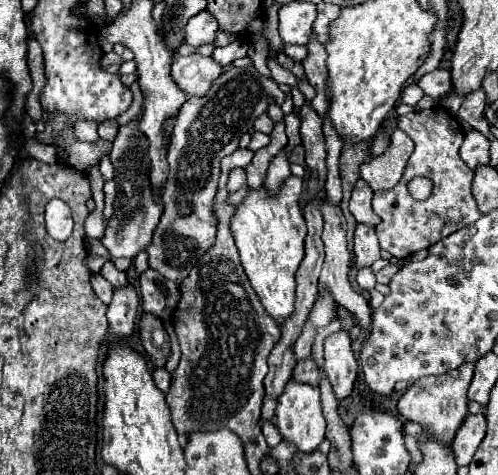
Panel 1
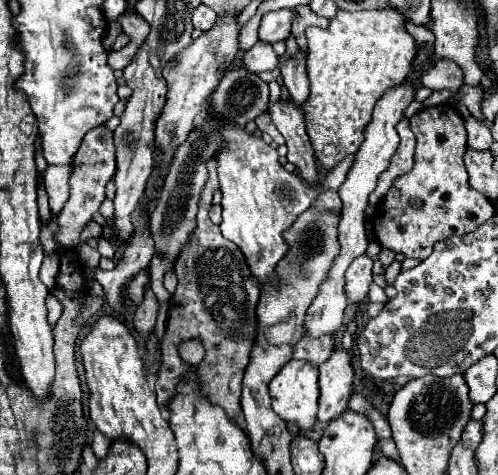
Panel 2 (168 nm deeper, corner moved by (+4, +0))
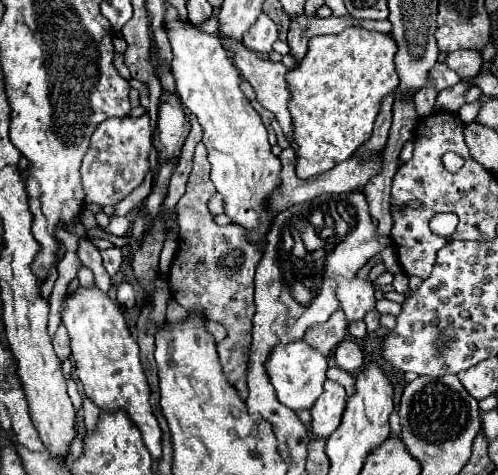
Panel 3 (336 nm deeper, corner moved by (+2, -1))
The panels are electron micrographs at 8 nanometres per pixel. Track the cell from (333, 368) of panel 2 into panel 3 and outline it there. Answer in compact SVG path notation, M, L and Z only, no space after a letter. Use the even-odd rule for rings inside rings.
M328 379L324 383L324 393L316 399L314 407L310 409L310 415L312 415L310 431L314 433L314 437L318 437L318 439L330 437L338 429L344 407L346 407L344 387L340 387L338 383Z

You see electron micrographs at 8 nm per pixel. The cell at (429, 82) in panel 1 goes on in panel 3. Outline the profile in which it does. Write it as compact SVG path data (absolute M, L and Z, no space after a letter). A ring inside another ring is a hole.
M458 49L446 57L450 69L454 69L462 79L478 75L482 67L482 55L474 49Z

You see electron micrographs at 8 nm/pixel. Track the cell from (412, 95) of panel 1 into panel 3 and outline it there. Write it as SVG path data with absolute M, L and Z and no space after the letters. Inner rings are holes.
M436 63L436 65L432 67L432 71L430 71L430 77L434 79L438 91L442 91L442 89L446 89L446 87L452 87L452 85L456 85L456 83L460 81L458 73L452 71L450 67L446 67L446 63Z

